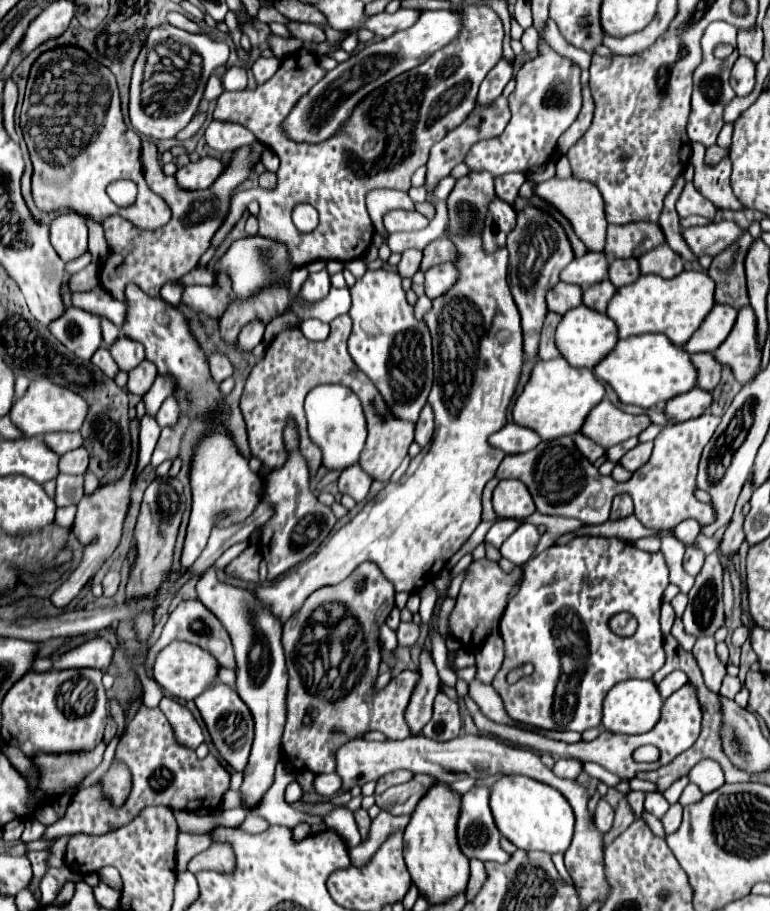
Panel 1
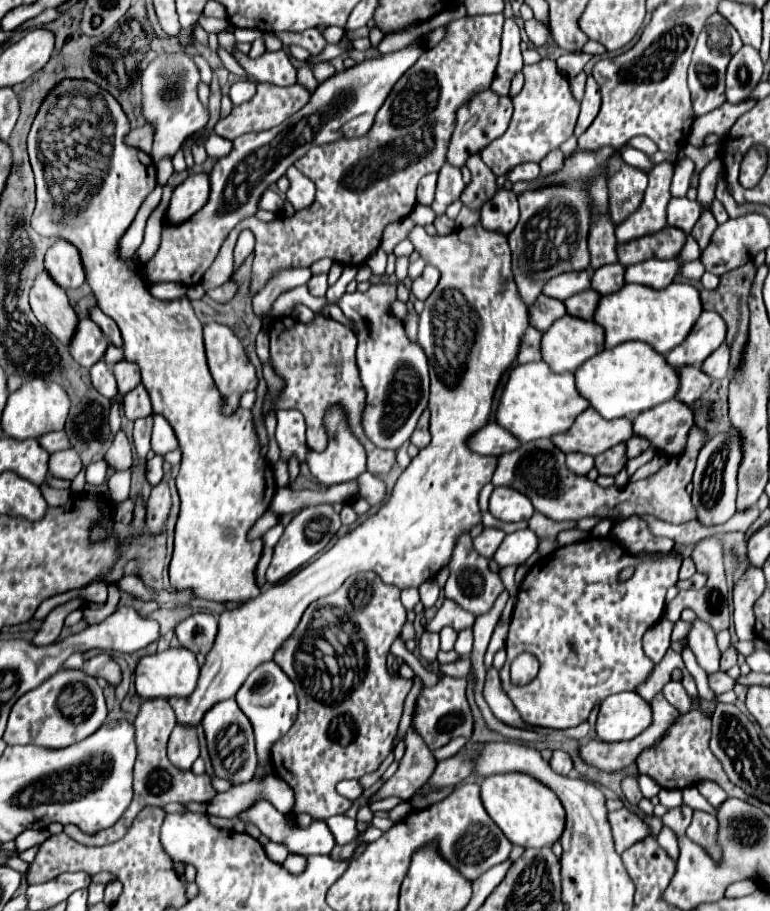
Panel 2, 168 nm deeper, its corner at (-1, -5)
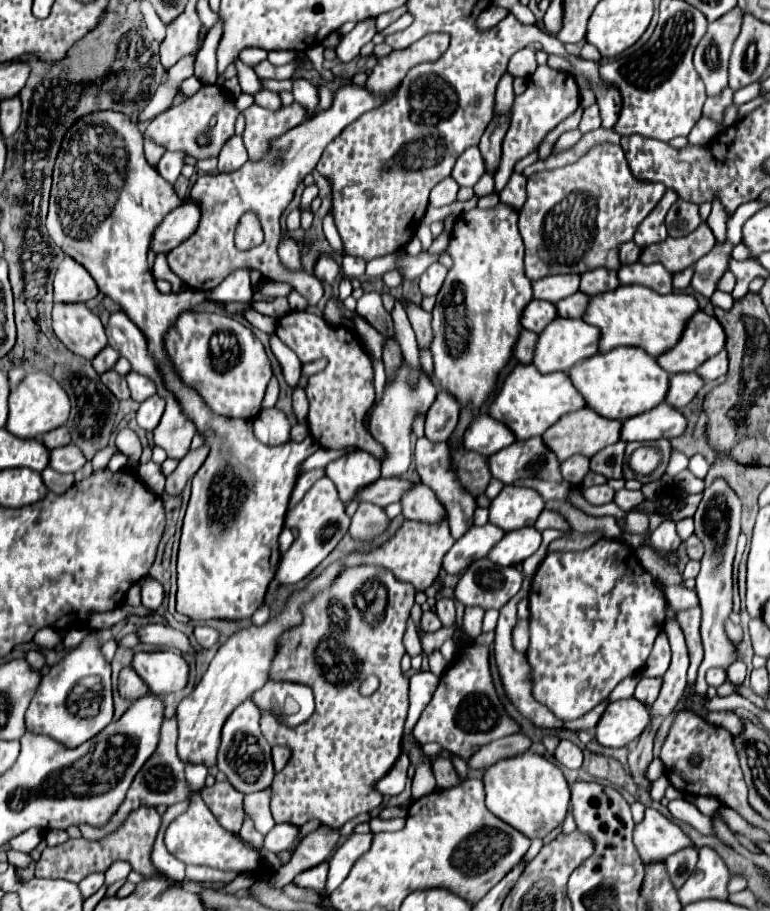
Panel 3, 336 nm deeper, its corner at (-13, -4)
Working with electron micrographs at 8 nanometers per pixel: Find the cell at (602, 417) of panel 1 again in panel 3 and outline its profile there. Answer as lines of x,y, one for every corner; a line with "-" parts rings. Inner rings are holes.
581,408
581,410
575,410
573,414
565,414
565,418
561,418
561,422
551,426
541,438
543,438
545,446
549,446
549,450
553,450
553,454
557,454
559,462
563,462
573,454
583,454
583,456
591,458
605,446
615,444
619,440
619,436
621,436
619,420
607,420
589,408

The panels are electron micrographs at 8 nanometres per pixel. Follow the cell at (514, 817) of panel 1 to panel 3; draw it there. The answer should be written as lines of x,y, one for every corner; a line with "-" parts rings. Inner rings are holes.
527,752
527,754
513,756
513,758
497,760
493,766
485,768
483,784
485,784
485,804
487,804
489,812
495,814
497,818
501,818
503,822
511,824
513,828
517,828
527,838
545,838
553,828
561,826
565,816
567,816
567,810
569,810
569,784
565,780
563,772
553,762
545,760
539,754

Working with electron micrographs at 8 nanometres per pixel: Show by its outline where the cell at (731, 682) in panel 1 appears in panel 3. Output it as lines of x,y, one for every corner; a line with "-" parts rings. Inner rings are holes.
711,668
707,674
705,674
705,680
709,686
721,686
725,682
725,670
723,668

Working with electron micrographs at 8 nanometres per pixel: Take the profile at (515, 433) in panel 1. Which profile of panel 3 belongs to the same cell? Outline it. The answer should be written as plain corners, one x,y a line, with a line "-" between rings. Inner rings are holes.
479,414
463,434
465,450
479,452
481,456
495,454
497,450
509,446
509,442
515,442
513,432
487,414

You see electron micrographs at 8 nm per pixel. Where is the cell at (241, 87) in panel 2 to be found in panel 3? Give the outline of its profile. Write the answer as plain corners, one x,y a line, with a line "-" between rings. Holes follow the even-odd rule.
261,90
259,94
255,94
255,102
267,110
279,110
283,106
281,96
271,92
271,90

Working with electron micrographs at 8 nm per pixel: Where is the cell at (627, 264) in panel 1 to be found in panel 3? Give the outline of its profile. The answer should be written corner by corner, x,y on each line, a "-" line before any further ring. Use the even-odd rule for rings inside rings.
595,268
595,270
587,270
581,274
581,286
579,290
595,296
607,290
615,290
619,286
617,280
617,272
615,270
607,270
607,268

